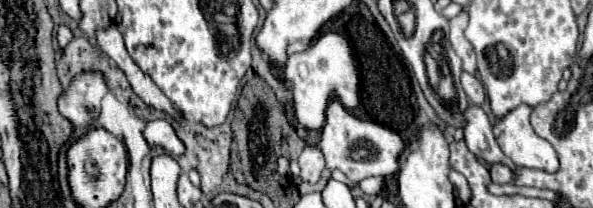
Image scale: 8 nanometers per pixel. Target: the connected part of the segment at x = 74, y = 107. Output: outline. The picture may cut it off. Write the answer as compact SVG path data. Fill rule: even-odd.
M100 73L76 75L70 89L60 95L58 109L76 127L90 127L100 115L100 101L108 93Z

